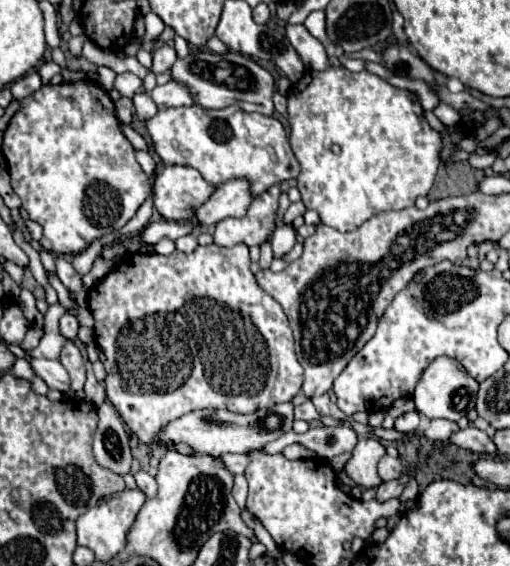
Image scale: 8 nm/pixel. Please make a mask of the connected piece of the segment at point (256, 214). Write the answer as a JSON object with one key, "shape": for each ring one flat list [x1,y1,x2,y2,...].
{"shape":[[279,184,265,190,257,196,243,218,225,218,215,228,215,244,217,246,235,246,247,244,261,246,273,238,273,230,277,228,277,210,279,210]]}

